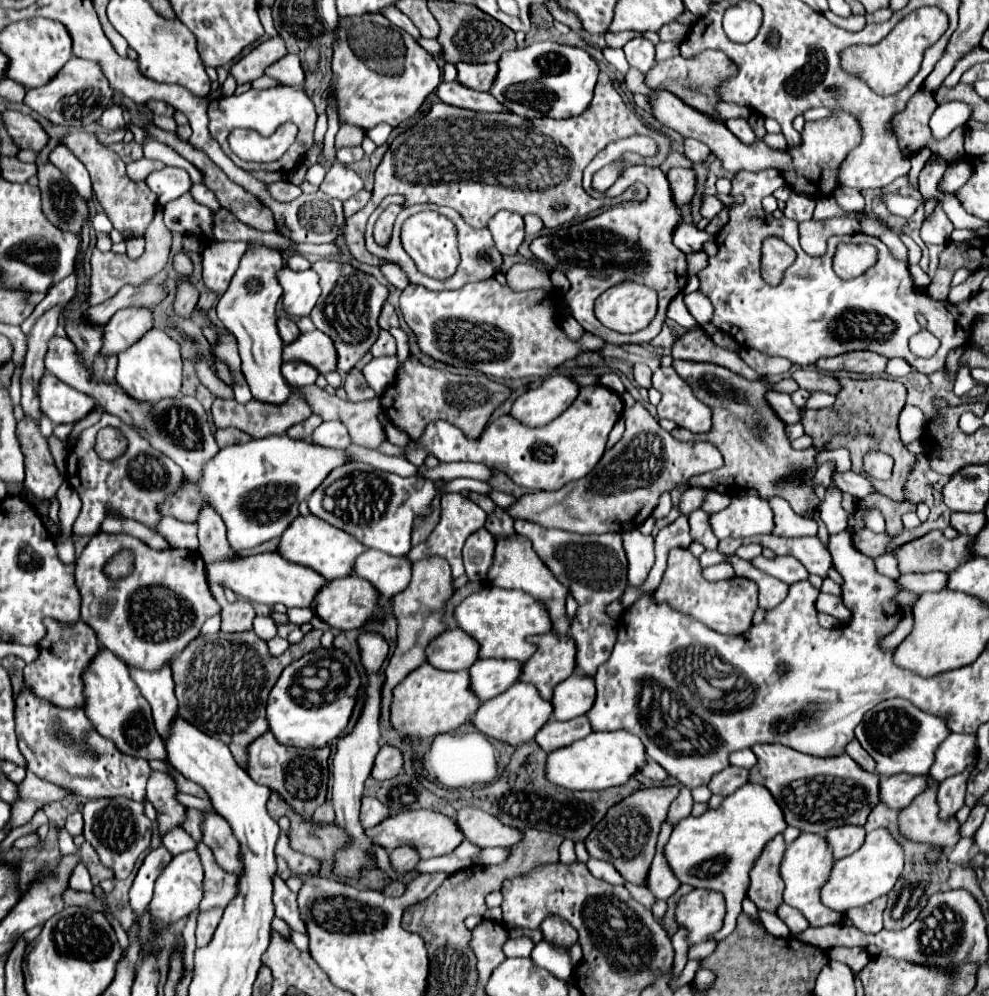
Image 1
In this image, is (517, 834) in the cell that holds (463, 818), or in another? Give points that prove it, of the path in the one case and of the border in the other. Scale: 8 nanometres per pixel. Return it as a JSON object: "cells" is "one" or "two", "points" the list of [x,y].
{"cells":"one","points":[[484,827]]}

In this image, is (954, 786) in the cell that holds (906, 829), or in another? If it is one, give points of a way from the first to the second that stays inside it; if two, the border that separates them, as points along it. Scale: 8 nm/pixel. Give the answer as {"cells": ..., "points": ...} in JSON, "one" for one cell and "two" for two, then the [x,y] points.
{"cells":"two","points":[[939,782],[936,794],[939,819],[942,819],[943,821],[948,821],[949,819],[956,818]]}

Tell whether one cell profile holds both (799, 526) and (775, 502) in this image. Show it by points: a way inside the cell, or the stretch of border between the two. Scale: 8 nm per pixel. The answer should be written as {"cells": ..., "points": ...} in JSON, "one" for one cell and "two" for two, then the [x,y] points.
{"cells":"one","points":[[787,517]]}

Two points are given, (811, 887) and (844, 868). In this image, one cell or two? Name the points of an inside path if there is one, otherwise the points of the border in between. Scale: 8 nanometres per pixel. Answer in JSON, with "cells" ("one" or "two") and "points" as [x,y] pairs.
{"cells":"two","points":[[835,861],[829,880],[822,888],[820,896],[821,901],[827,907],[830,907],[833,911],[840,911],[845,914]]}

